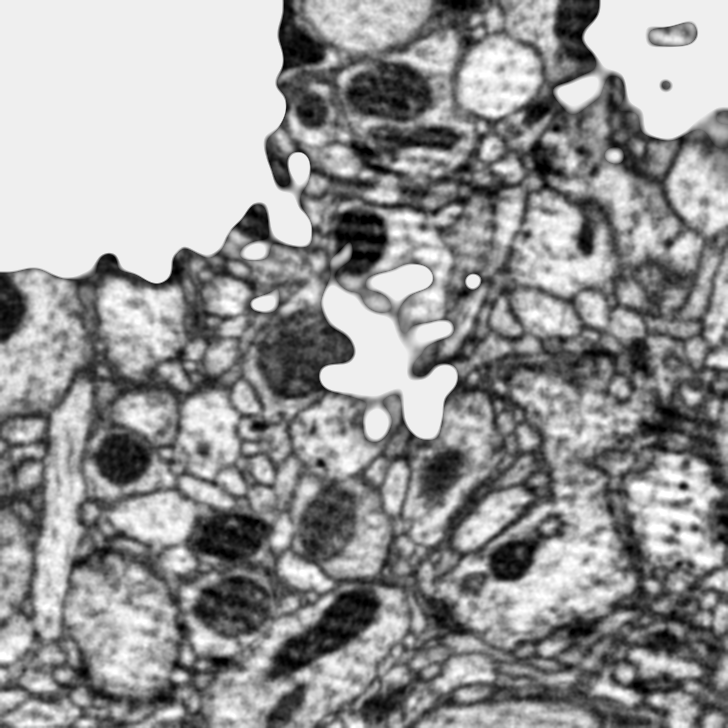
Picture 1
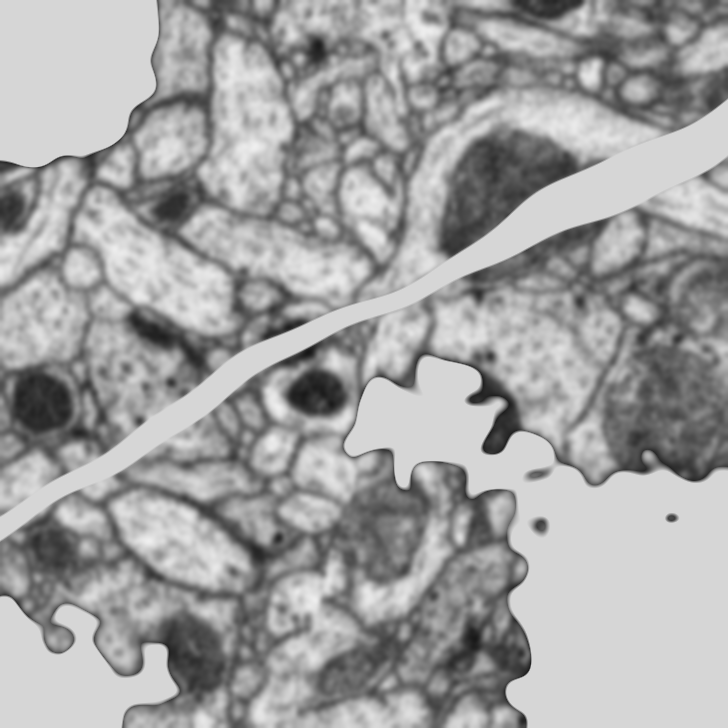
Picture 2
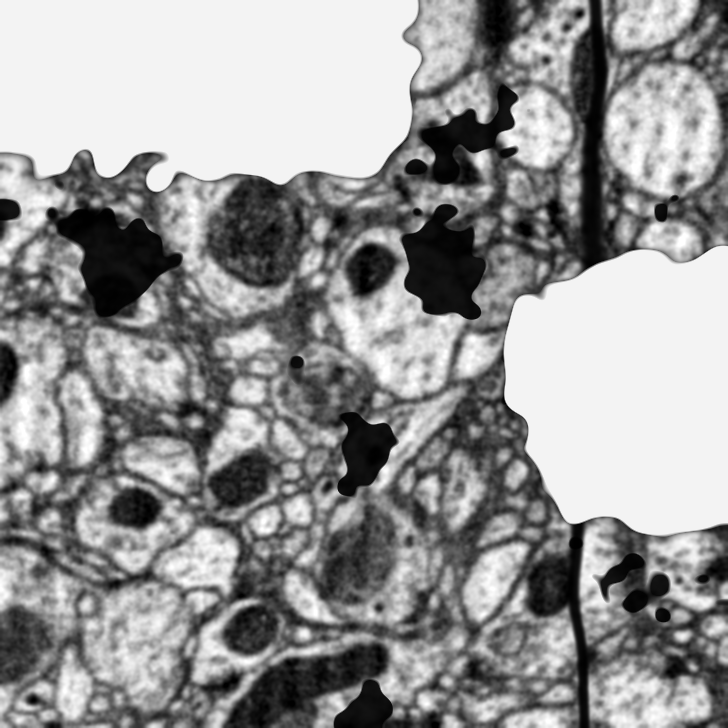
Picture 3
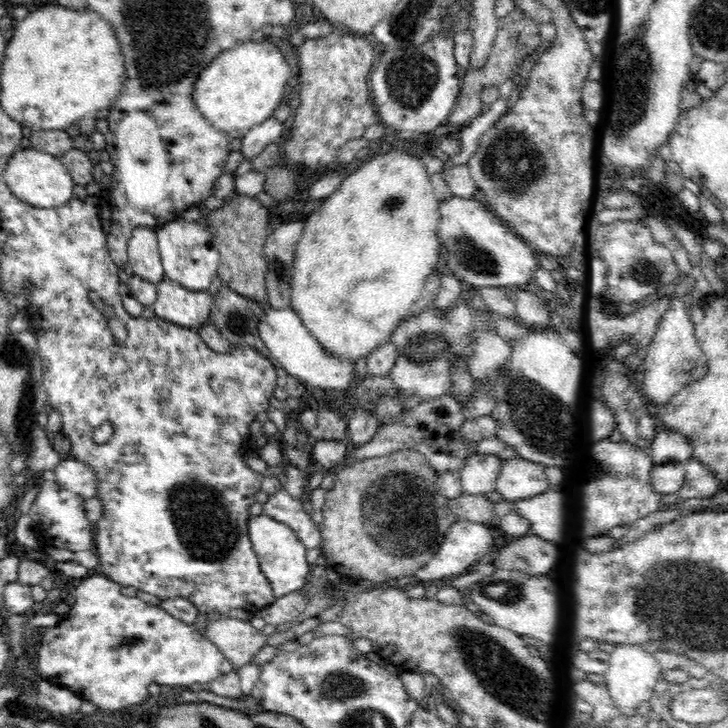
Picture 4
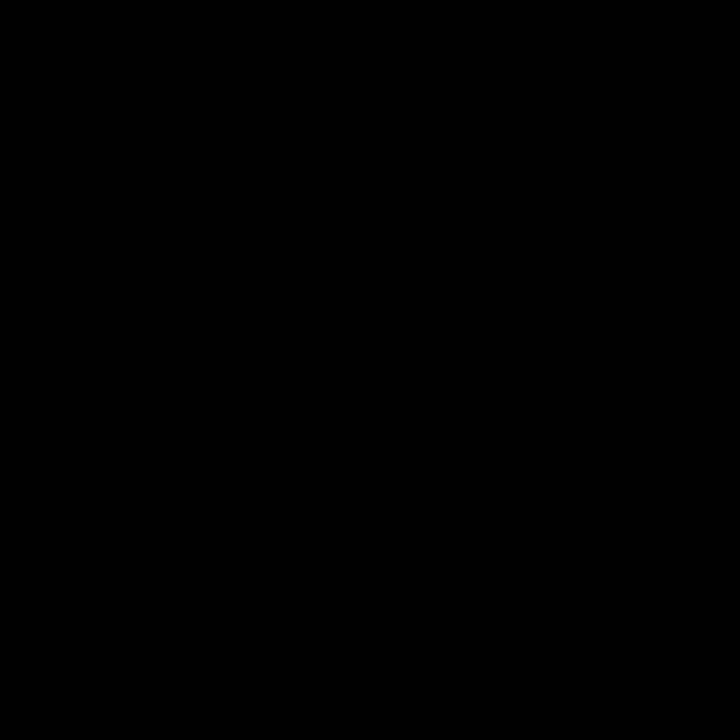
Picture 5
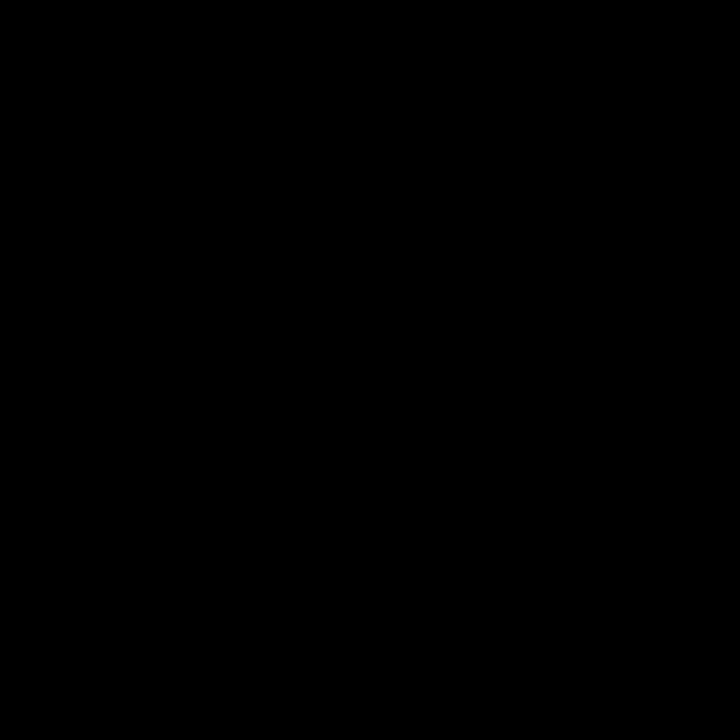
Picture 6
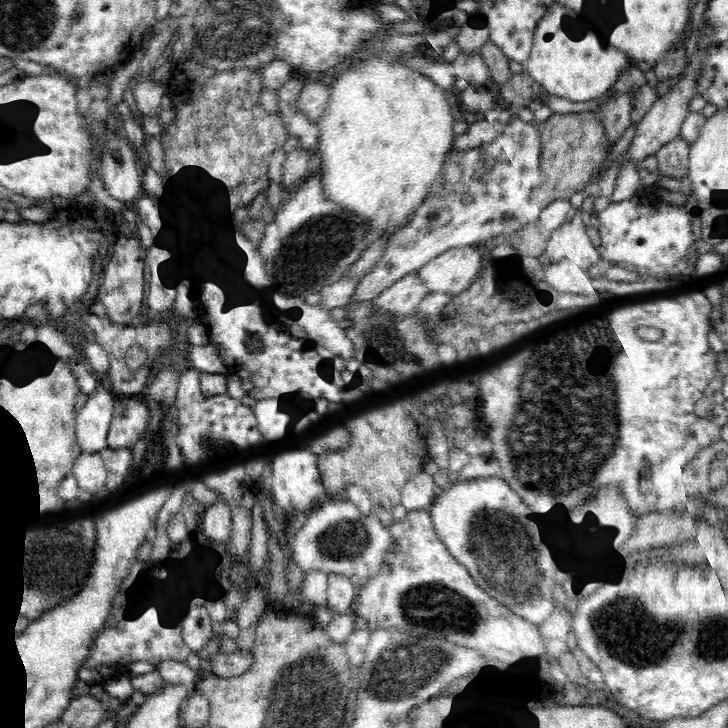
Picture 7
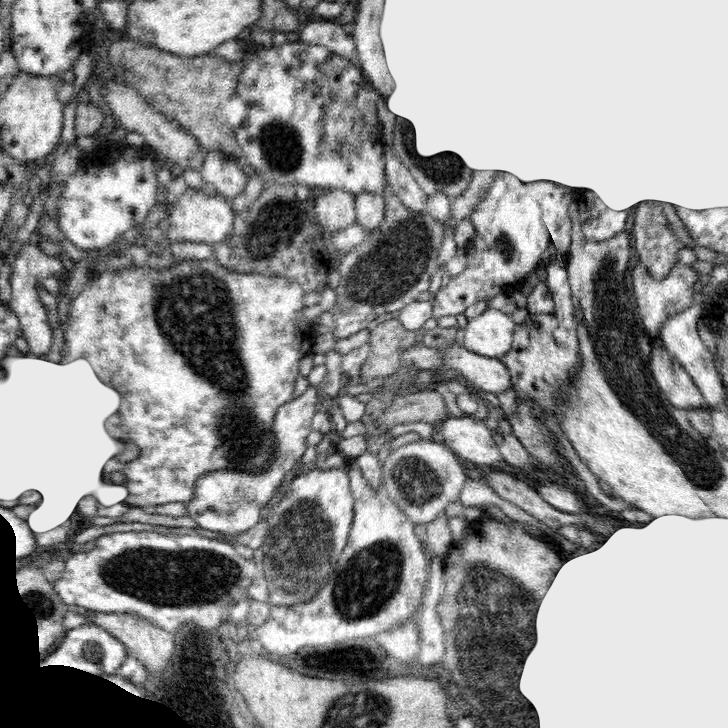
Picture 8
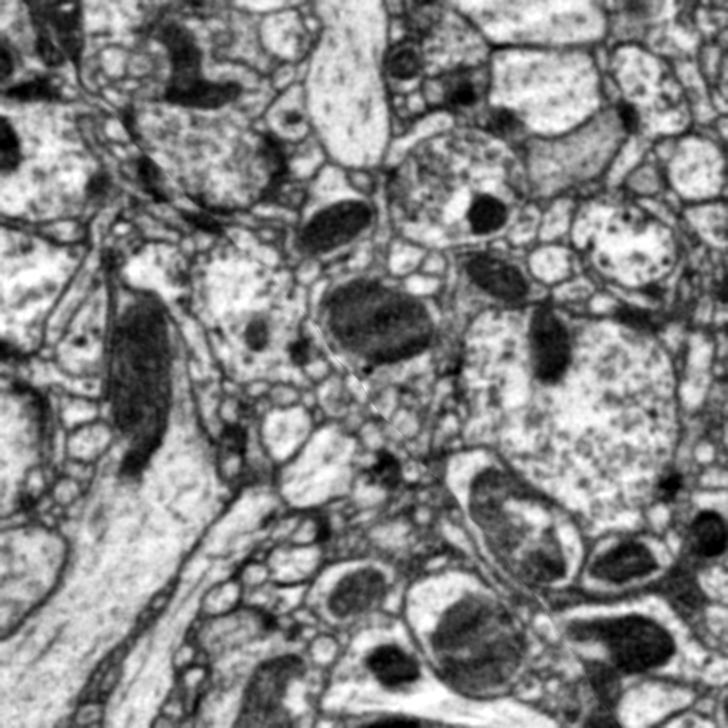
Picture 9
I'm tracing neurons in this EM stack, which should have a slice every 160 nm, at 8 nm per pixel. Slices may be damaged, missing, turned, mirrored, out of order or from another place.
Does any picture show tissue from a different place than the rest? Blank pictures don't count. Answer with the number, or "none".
2

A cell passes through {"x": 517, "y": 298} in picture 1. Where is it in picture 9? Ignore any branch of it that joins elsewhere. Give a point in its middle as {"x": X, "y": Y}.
{"x": 553, "y": 263}

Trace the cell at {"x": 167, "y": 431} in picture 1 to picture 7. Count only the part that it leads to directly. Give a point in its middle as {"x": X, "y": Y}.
{"x": 129, "y": 421}

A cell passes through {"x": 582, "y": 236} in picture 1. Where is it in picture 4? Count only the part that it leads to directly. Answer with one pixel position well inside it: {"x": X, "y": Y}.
{"x": 189, "y": 255}

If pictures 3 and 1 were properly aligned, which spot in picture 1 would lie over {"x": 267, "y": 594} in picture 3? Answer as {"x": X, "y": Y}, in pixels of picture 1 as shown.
{"x": 252, "y": 563}

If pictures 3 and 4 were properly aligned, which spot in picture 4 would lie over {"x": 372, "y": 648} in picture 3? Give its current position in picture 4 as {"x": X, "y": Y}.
{"x": 377, "y": 594}

